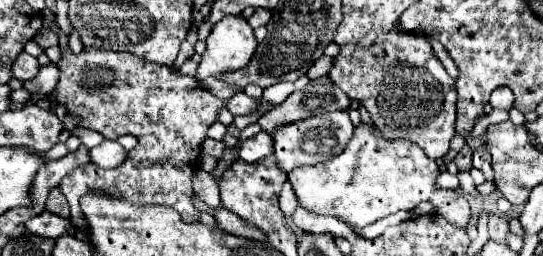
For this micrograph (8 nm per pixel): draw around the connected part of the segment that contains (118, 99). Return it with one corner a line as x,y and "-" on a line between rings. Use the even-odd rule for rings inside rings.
67,47
67,49
63,49
63,59
59,61
59,69
61,69
61,75
59,75
59,83
57,83
57,91
55,91
55,101
63,103
69,109
69,113
79,115
83,119
81,127
95,129
101,135
105,135
107,139
117,139
119,135
125,135
125,133
131,133
139,139
139,145
128,152
121,167
106,170
91,162
84,167
78,167
80,168
79,175
77,175
76,170
75,179
63,179
61,181
59,187
69,201
73,227
79,231
89,229
87,219
79,207
79,201
83,195
95,193
95,191
125,199
125,201
135,203
135,205
173,207
185,223
199,221
199,211
191,203
191,195
193,195
191,175
193,175
193,169
197,167
195,161
199,159
199,145
207,137
207,127
213,121
217,121
217,113
221,107
225,107
225,101
211,95
193,77
179,77
173,67
165,67
165,65
157,65
157,63
145,63
137,55
127,52
99,51
95,47
85,47
79,55
73,55
-
113,83
115,83
115,87
113,87
115,91
111,93
111,97
109,99
97,99
97,95
95,95
97,85
113,85

